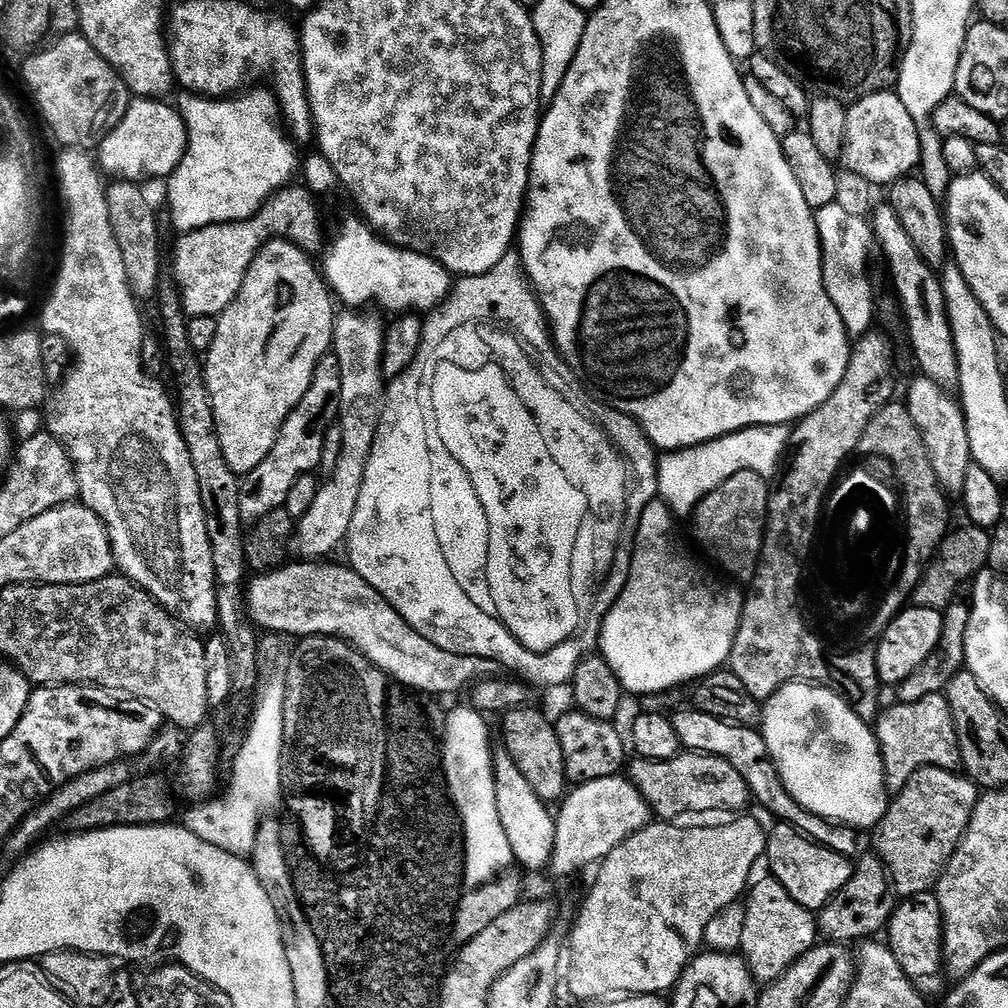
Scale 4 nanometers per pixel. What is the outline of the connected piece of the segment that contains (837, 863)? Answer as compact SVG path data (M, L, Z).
M779 821L774 826L769 829L765 841L764 858L766 864L768 860L769 873L784 885L800 906L820 911L853 876L853 859L809 839L790 823Z

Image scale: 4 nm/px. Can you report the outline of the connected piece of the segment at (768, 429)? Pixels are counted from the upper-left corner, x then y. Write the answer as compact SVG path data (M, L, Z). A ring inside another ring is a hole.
M760 426L745 428L743 432L731 432L717 440L709 440L703 446L687 449L688 469L684 472L684 485L673 494L670 504L681 513L691 513L707 492L713 492L726 478L742 470L757 472L765 478L772 478L776 472L776 463L780 455L788 448L789 429L784 426ZM681 508L681 509L680 509Z

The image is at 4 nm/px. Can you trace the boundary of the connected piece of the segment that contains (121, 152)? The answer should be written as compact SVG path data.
M136 98L131 101L118 126L102 143L98 149L98 162L109 177L133 182L143 181L145 178L168 178L176 171L176 167L182 162L184 152L188 148L188 131L184 125L184 117L175 107L172 108L160 98Z

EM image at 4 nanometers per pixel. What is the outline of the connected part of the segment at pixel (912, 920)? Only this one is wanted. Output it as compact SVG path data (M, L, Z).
M920 890L909 896L912 896L909 900L904 900L901 904L899 901L893 907L892 917L889 918L886 929L886 943L892 949L898 966L902 966L902 970L908 975L909 980L915 982L916 989L925 997L931 998L936 995L939 997L945 991L945 981L932 979L939 972L941 975L942 969L945 967L944 919L940 903L935 891L932 890Z

